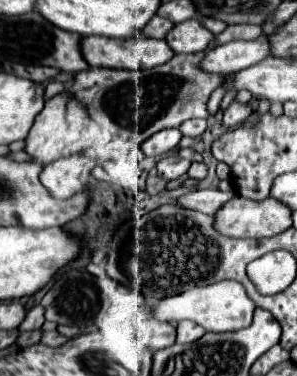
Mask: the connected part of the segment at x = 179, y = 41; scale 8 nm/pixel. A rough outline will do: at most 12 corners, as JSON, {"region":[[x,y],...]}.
{"region":[[197,20],[175,24],[165,40],[179,54],[205,52],[215,42]]}

